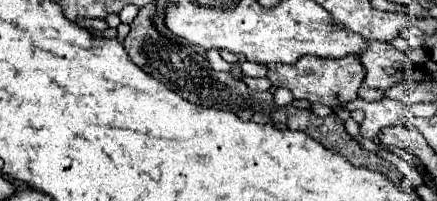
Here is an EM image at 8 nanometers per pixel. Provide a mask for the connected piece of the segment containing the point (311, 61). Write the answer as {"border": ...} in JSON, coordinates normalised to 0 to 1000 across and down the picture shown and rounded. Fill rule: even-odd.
{"border":[[[691,279],[677,318],[618,318],[609,388],[632,438],[659,438],[673,488],[705,498],[709,517],[769,527],[783,507],[805,507],[819,488],[819,438],[833,408],[833,328],[815,279],[787,279],[773,299],[746,299],[728,279]]]}

